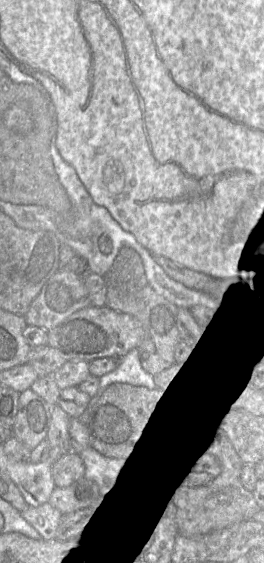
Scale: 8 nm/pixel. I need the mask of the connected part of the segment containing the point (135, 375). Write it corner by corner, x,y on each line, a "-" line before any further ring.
133,348
122,356
114,370
99,377
99,390
105,389
115,382
144,386
150,389
156,388
153,376
142,368
137,348

